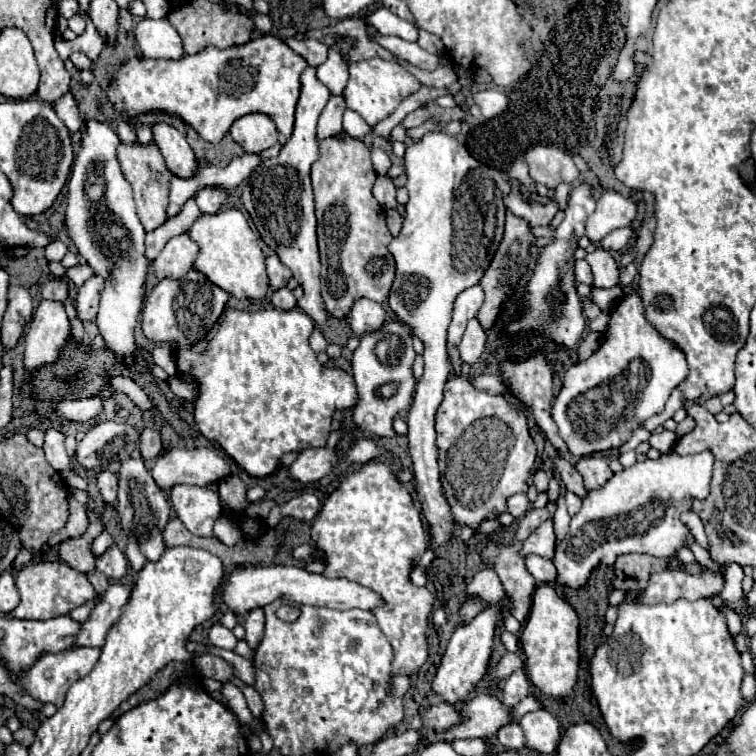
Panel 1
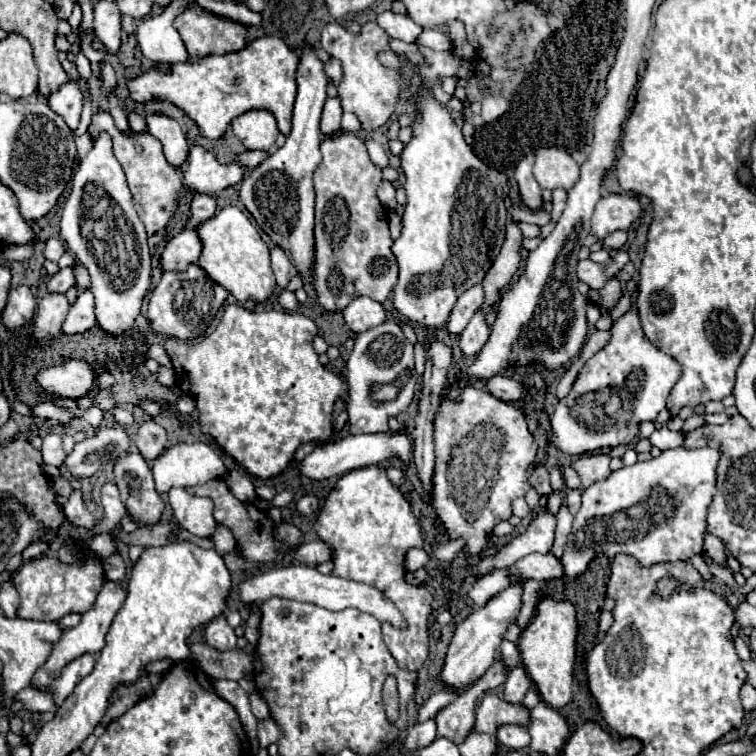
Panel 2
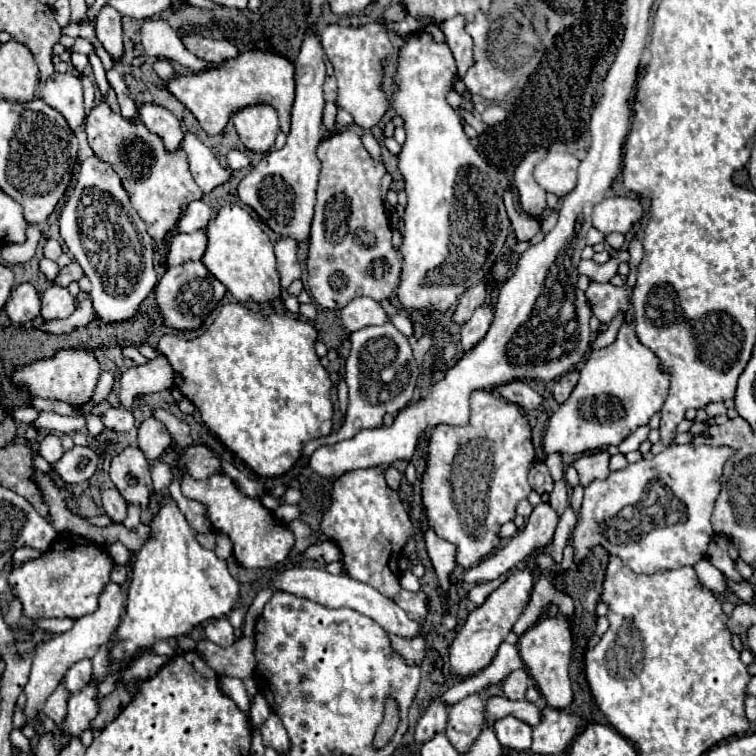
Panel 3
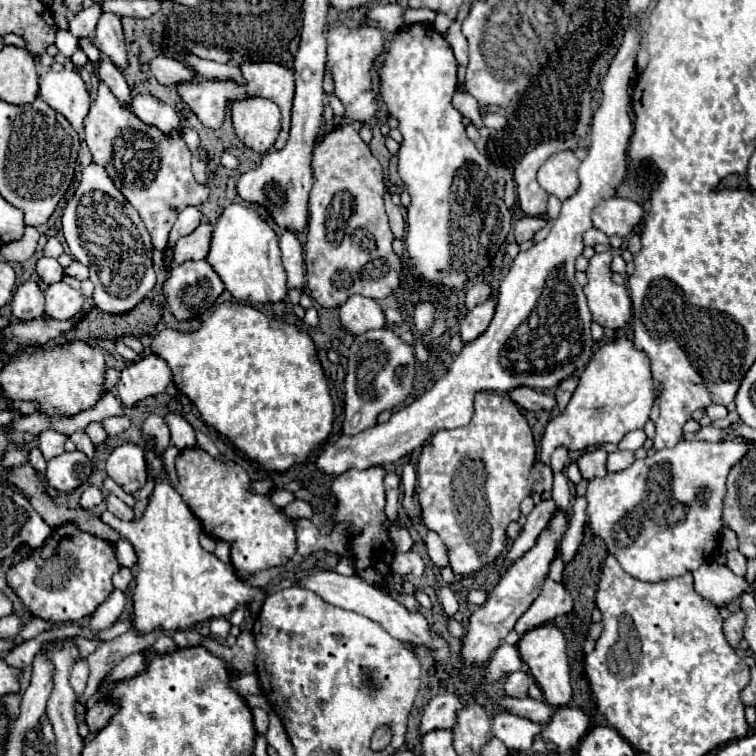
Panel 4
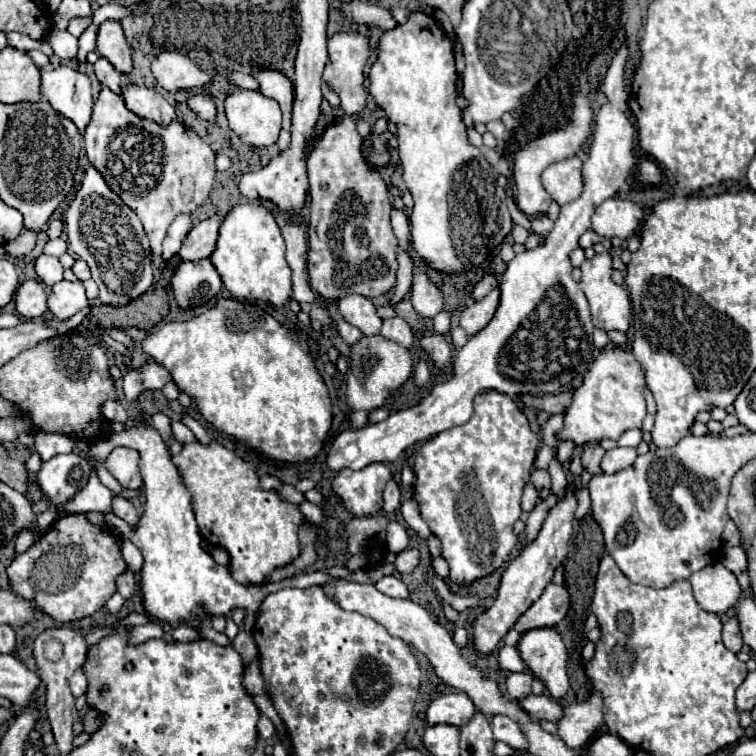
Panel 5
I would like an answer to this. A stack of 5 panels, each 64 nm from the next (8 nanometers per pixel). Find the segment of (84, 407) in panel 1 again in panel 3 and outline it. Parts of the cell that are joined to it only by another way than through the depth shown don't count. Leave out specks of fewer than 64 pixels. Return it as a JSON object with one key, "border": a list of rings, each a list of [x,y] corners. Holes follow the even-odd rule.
{"border":[[[24,406],[24,408],[14,410],[14,412],[8,414],[8,416],[12,416],[14,422],[26,422],[26,424],[30,424],[30,422],[38,416],[38,412],[36,412],[34,408],[30,408],[30,406]]]}

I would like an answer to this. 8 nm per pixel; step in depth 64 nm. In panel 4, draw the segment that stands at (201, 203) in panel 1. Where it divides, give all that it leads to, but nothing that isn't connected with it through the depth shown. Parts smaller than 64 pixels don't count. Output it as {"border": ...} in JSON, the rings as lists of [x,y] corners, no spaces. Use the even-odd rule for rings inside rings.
{"border":[[[186,208],[186,210],[182,210],[178,214],[178,220],[176,220],[174,228],[170,230],[170,238],[168,238],[168,246],[166,248],[172,250],[182,236],[194,232],[198,228],[198,224],[200,224],[200,216],[202,216],[202,212],[198,208]]]}

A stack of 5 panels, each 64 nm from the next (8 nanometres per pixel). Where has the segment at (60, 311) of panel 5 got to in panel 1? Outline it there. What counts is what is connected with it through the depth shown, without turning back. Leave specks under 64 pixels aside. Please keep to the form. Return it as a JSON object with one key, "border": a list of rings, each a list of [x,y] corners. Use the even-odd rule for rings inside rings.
{"border":[[[42,300],[34,310],[26,336],[26,370],[54,362],[54,356],[58,356],[58,348],[62,348],[62,340],[66,340],[66,336],[70,336],[70,322],[64,312],[64,304],[56,300]]]}

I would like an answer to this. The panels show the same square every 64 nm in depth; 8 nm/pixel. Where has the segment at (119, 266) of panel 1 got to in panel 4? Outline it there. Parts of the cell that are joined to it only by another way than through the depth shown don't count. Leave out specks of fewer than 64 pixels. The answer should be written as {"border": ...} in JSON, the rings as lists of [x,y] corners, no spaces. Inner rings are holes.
{"border":[[[90,164],[82,172],[78,190],[64,208],[62,232],[72,256],[90,268],[90,280],[96,286],[94,304],[102,312],[128,312],[154,288],[150,234],[102,166]]]}

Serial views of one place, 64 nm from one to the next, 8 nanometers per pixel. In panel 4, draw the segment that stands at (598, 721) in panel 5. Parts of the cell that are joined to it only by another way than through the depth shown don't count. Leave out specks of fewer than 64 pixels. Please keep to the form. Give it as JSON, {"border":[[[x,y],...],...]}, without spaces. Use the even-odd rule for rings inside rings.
{"border":[[[562,706],[556,710],[554,720],[546,724],[546,728],[536,736],[534,750],[546,754],[546,740],[558,744],[558,752],[568,752],[580,744],[580,740],[588,734],[592,726],[592,716],[576,706]]]}

